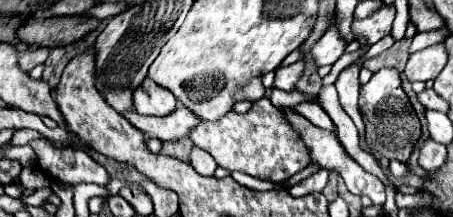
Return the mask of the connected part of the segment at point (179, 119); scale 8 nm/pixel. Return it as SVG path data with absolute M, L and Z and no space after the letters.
M182 105L166 117L146 117L136 111L124 111L122 115L136 129L140 129L160 141L182 139L190 129L194 129L200 123L200 119L196 119L196 115L192 115L192 111L188 111L188 107L182 107Z

